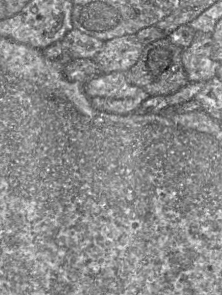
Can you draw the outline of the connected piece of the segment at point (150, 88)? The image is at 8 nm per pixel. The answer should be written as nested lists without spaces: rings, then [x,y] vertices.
[[[168,36],[146,45],[137,62],[126,73],[128,83],[143,89],[149,96],[168,96],[177,92],[189,83],[182,62],[183,51]]]

